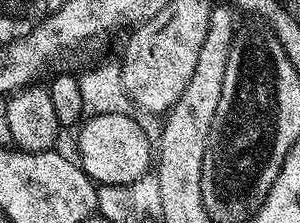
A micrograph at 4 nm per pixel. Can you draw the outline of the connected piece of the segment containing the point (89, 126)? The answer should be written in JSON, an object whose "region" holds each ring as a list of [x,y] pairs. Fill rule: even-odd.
{"region":[[[107,113],[106,115],[89,115],[80,124],[77,135],[77,155],[79,166],[97,185],[107,187],[128,187],[136,179],[144,177],[151,167],[151,143],[145,131],[132,119],[132,114]]]}

